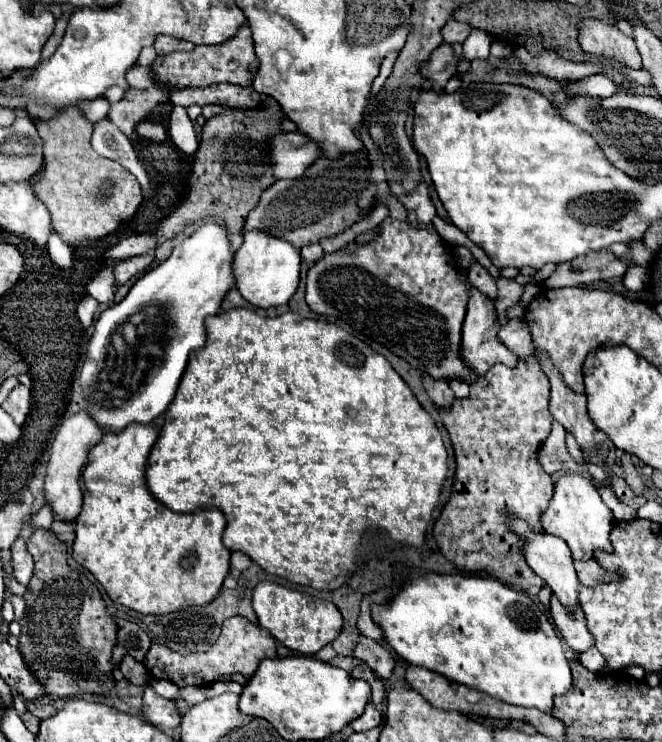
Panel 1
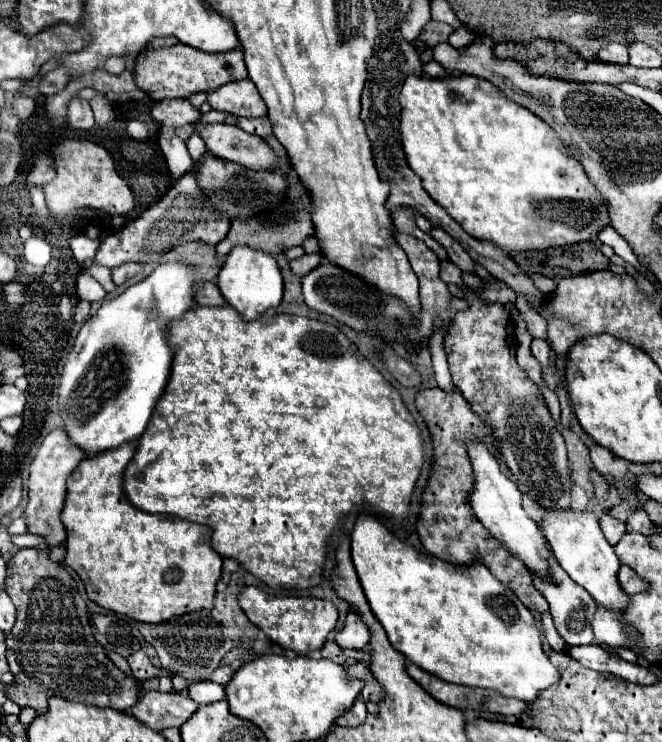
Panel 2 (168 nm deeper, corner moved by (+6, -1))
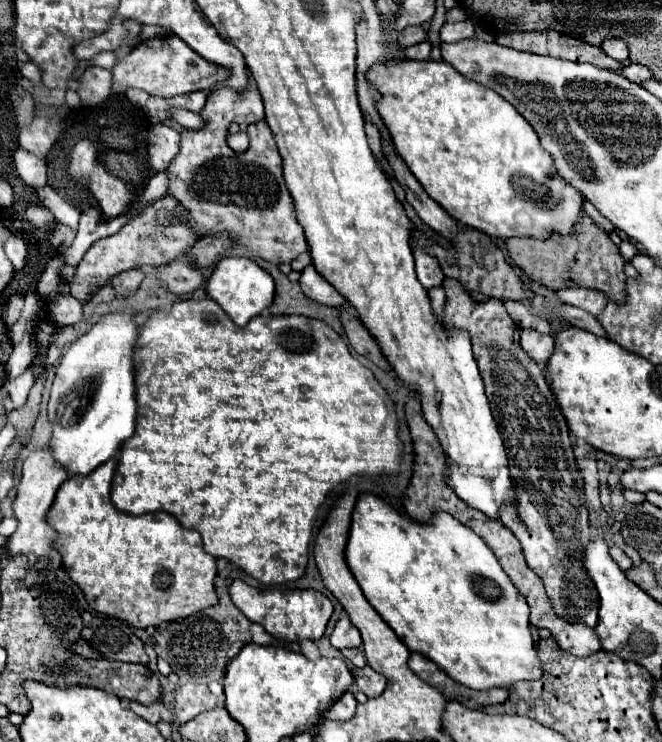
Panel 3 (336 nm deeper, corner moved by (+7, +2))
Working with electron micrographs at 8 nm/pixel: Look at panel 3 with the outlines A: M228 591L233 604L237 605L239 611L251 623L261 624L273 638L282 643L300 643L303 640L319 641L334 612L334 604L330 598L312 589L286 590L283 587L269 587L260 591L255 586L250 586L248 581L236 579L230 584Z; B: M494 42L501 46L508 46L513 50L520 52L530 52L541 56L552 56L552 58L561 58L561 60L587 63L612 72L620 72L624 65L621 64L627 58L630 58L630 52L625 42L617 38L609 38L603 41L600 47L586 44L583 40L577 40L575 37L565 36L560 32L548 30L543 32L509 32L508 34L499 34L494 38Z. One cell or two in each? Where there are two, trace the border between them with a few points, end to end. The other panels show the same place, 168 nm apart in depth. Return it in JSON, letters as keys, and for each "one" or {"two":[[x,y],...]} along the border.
{"A":"one","B":{"two":[[600,47],[607,55],[621,62]]}}

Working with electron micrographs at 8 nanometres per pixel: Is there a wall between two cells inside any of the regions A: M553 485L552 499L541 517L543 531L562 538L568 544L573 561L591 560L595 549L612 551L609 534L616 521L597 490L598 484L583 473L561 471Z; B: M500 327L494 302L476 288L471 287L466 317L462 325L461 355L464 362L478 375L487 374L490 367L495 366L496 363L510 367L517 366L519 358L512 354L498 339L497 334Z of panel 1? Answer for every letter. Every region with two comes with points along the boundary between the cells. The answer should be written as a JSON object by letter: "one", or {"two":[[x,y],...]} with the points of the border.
{"A":"one","B":"one"}

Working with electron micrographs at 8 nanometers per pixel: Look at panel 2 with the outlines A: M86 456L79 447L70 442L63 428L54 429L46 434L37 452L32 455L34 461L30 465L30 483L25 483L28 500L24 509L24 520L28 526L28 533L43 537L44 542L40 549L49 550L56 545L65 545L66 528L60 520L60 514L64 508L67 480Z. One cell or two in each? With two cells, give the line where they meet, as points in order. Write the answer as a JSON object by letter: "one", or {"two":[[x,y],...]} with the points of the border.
{"A":"one"}

